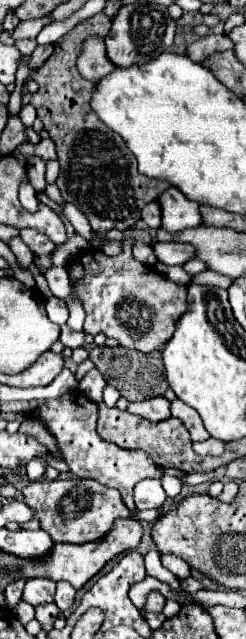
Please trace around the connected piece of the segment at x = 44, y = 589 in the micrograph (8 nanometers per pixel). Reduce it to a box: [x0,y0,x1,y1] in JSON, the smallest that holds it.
[23,579,56,605]

